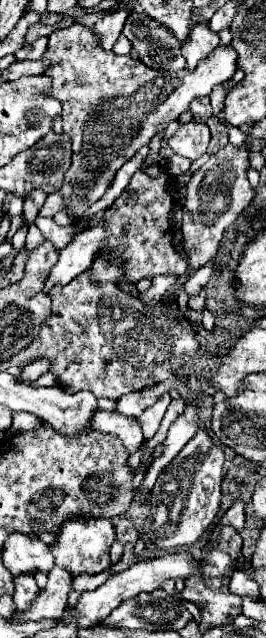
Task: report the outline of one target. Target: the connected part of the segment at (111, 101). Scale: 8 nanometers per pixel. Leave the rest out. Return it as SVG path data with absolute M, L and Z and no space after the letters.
M78 22L70 28L56 30L48 40L44 58L54 60L54 64L46 74L52 78L52 96L62 102L64 134L72 140L72 166L60 188L66 210L72 210L72 216L86 212L100 200L122 164L142 146L150 144L168 122L178 120L194 98L208 96L214 86L228 82L236 72L236 52L230 46L218 46L208 60L198 64L196 72L166 72L152 70L130 56L102 52L96 48L92 28Z

